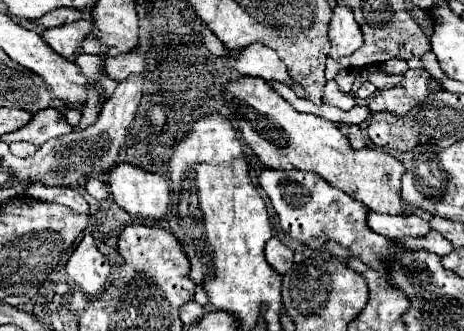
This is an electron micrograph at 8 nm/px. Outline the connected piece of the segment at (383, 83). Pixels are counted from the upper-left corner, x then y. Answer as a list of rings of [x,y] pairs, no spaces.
[[[375,72],[375,74],[371,74],[369,78],[367,78],[371,84],[375,84],[379,90],[383,90],[383,88],[389,88],[389,86],[393,86],[393,84],[399,84],[401,82],[401,76],[397,76],[397,74],[385,74],[385,72]]]

